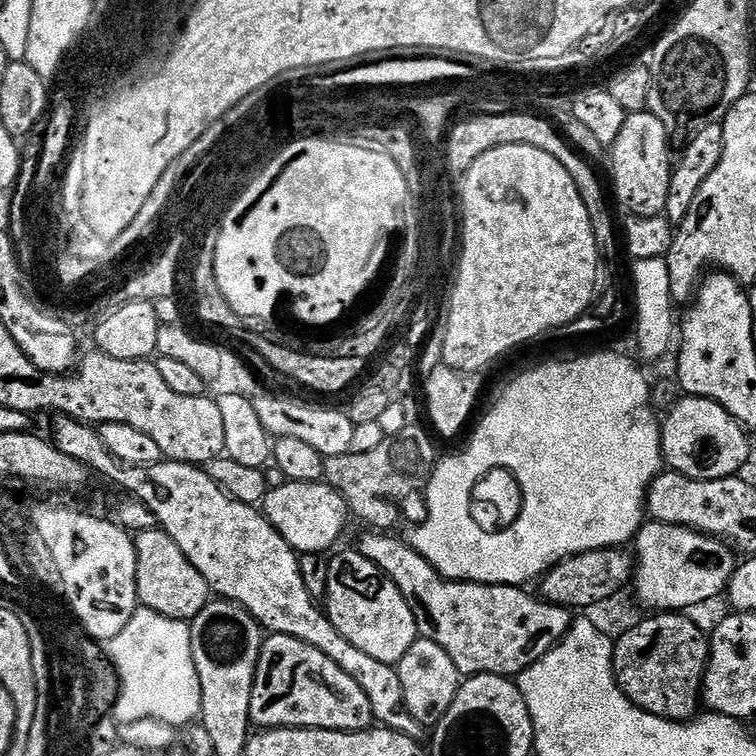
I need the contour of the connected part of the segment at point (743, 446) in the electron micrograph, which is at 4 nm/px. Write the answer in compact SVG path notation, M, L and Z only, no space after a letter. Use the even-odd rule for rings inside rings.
M685 395L677 404L669 410L662 420L662 427L660 429L660 443L664 445L664 463L671 471L680 472L686 478L691 480L721 480L727 476L735 476L739 473L743 463L747 461L747 456L753 452L753 445L748 445L749 433L741 426L740 423L731 414L729 414L722 406L718 406L718 402L707 400L701 396Z

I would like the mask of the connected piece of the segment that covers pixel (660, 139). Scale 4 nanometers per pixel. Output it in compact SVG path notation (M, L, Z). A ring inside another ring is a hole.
M650 111L630 112L625 115L624 126L615 143L610 146L612 152L612 184L616 187L616 200L633 216L664 216L667 195L670 194L670 178L674 167L674 152L668 145L670 133L668 127Z

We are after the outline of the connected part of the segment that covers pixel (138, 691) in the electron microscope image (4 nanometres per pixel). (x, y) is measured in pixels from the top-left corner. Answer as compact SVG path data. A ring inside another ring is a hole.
M143 606L137 607L130 622L126 622L126 630L107 641L106 651L120 676L120 695L116 698L114 709L114 716L117 716L120 724L134 722L138 718L154 718L180 726L184 720L183 708L199 709L202 702L202 686L192 657L192 630L185 621L166 618Z

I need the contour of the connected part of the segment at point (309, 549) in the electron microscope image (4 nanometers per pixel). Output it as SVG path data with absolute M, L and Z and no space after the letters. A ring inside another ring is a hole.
M289 482L278 489L269 489L262 505L262 513L290 544L297 554L327 553L327 548L337 547L336 539L344 532L350 521L348 503L344 495L327 482Z

